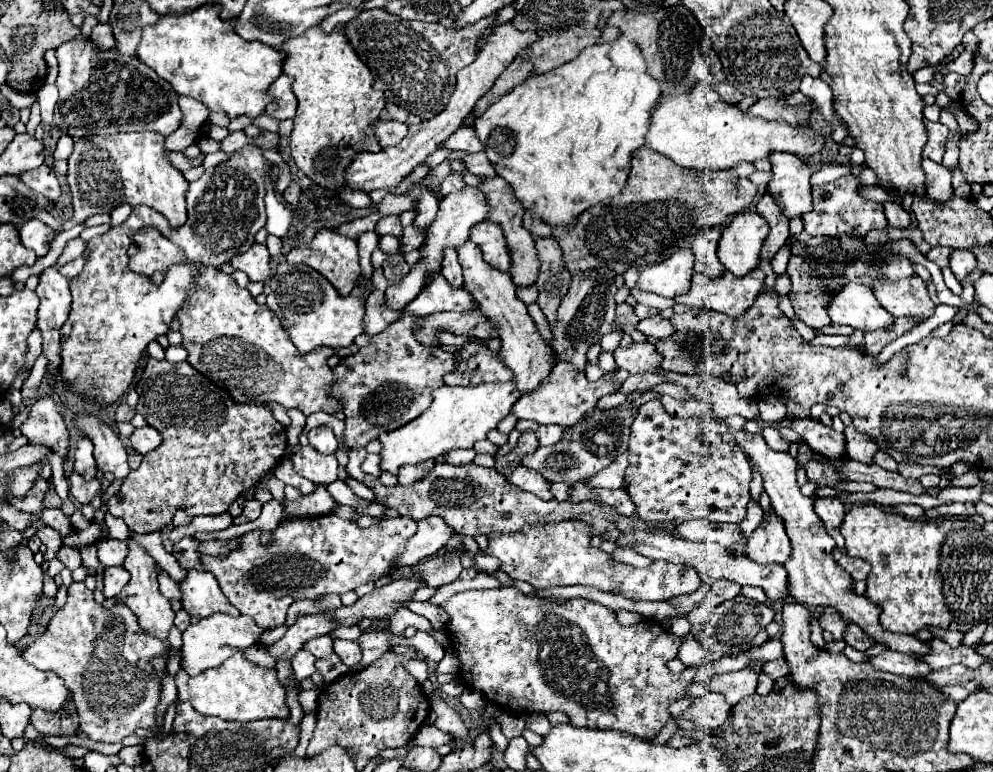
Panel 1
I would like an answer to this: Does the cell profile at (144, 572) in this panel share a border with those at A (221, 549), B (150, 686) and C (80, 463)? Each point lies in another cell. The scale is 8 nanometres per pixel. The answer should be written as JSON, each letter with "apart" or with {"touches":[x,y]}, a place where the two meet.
{"A":"apart","B":{"touches":[139,624]},"C":"apart"}

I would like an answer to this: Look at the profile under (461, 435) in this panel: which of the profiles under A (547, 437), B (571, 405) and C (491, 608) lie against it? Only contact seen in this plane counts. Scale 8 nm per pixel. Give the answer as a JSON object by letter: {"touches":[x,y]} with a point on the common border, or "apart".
{"A":"apart","B":{"touches":[514,403]},"C":"apart"}

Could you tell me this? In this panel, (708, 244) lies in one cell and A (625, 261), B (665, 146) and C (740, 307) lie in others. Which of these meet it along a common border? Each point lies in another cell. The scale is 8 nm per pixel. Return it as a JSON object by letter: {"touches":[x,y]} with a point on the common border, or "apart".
{"A":{"touches":[707,228]},"B":"apart","C":{"touches":[708,277]}}

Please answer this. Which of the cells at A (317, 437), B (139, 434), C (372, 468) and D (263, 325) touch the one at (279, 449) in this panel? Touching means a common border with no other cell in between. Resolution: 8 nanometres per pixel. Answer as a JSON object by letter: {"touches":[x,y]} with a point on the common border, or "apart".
{"A":"apart","B":{"touches":[161,438]},"C":"apart","D":{"touches":[220,387]}}

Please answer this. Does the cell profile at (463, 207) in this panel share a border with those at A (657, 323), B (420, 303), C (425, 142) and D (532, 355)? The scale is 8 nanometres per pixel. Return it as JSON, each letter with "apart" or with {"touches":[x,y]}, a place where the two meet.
{"A":"apart","B":{"touches":[421,290]},"C":"apart","D":{"touches":[462,245]}}

